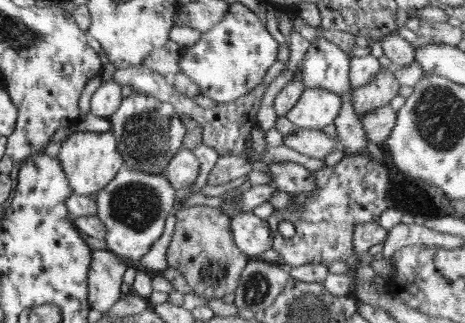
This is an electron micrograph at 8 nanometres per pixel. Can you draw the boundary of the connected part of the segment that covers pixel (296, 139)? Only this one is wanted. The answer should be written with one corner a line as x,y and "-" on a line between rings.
299,128
293,134
288,134
286,138
283,138
283,144
300,154
321,160
338,149
336,141
324,131
303,128

